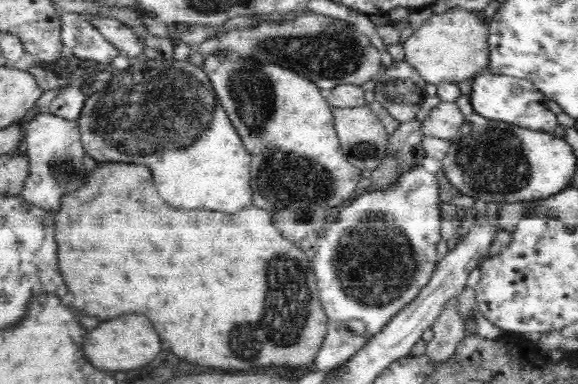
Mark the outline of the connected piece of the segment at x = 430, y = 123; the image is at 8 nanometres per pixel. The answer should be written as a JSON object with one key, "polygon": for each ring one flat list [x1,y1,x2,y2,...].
{"polygon":[[440,102,429,112,421,123,421,131,425,136,439,139,453,139,464,122,464,115,455,102]]}

